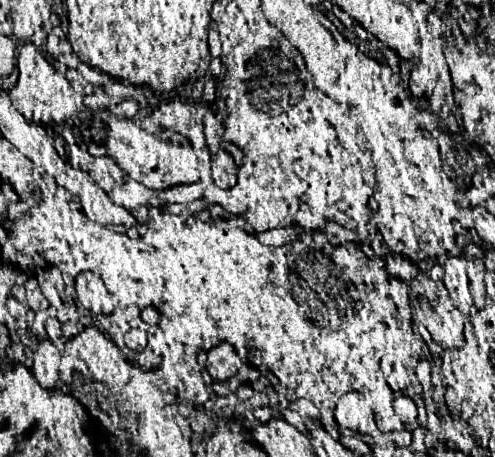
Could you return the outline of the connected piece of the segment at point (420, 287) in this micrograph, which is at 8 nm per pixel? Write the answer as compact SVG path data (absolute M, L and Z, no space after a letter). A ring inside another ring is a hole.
M435 266L427 272L419 272L411 280L407 280L405 284L409 290L409 300L411 300L411 308L415 312L415 318L427 326L431 338L443 348L461 346L463 344L463 316L451 304L451 300L447 296L447 290L443 286L443 268ZM427 286L431 286L431 288L427 290Z

